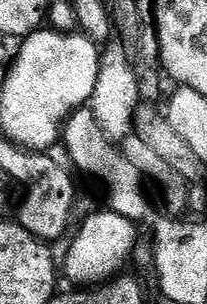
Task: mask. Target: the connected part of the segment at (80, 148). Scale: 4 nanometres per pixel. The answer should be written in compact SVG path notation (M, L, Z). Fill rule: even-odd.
M82 108L74 111L66 119L62 131L63 146L74 164L83 172L91 174L105 182L108 209L114 214L123 215L125 219L134 224L145 226L167 226L172 217L166 213L157 212L145 192L145 177L139 169L135 168L125 154L109 139L99 126L92 109ZM142 222L142 223L141 223Z

